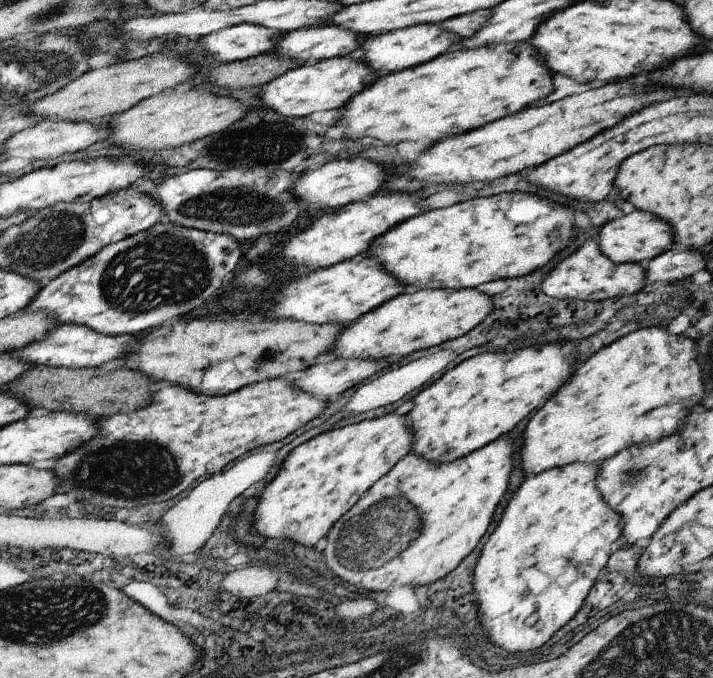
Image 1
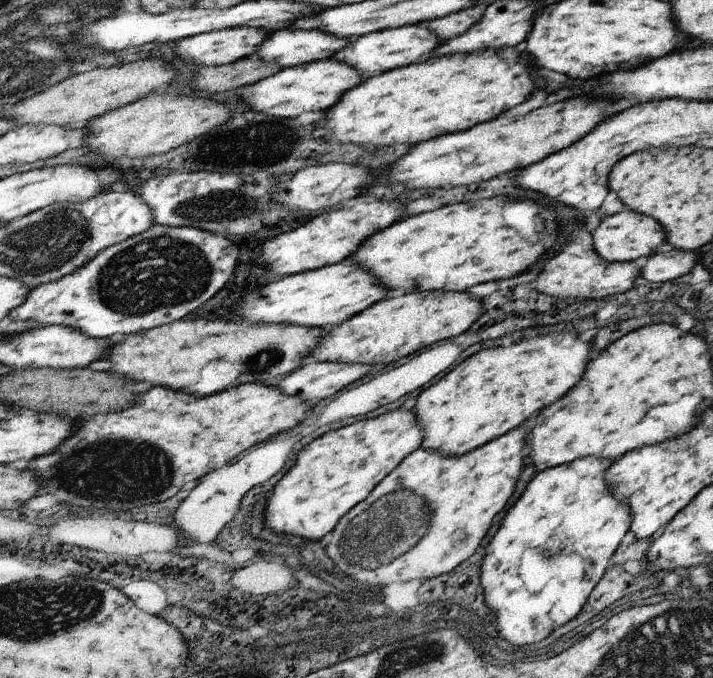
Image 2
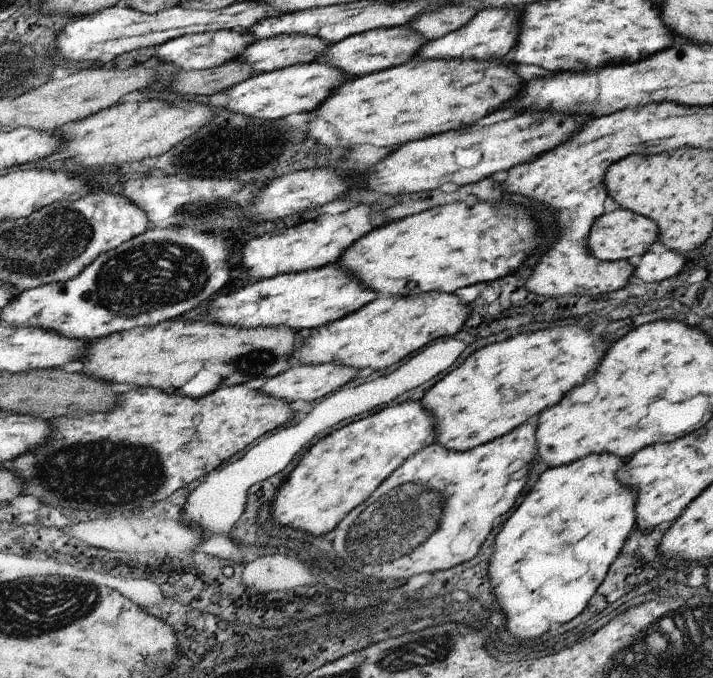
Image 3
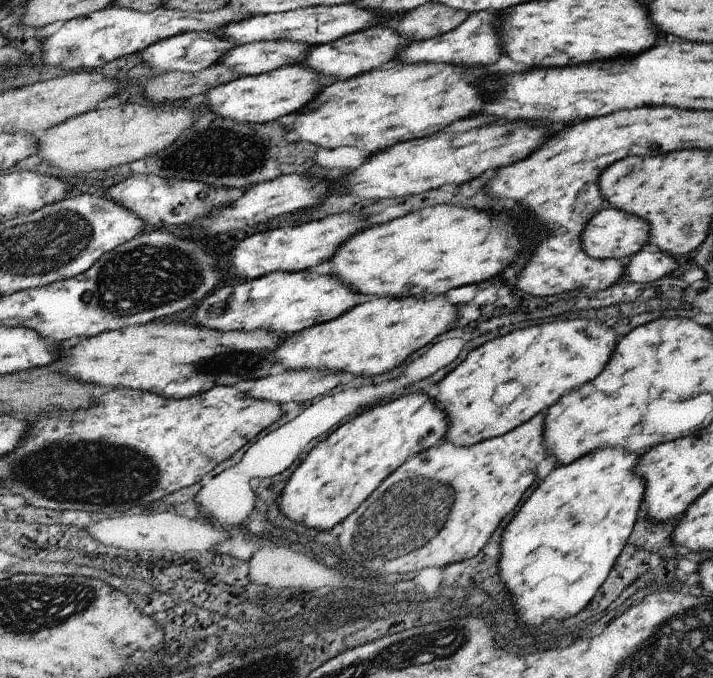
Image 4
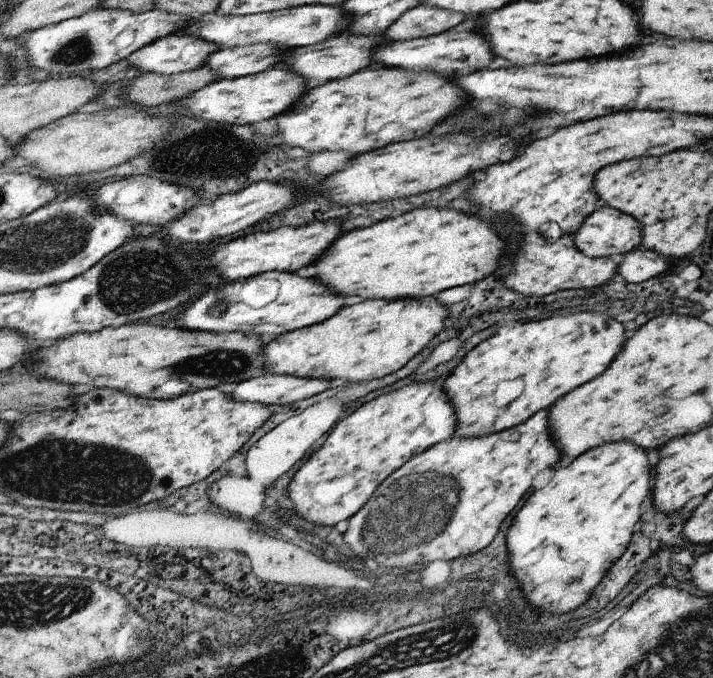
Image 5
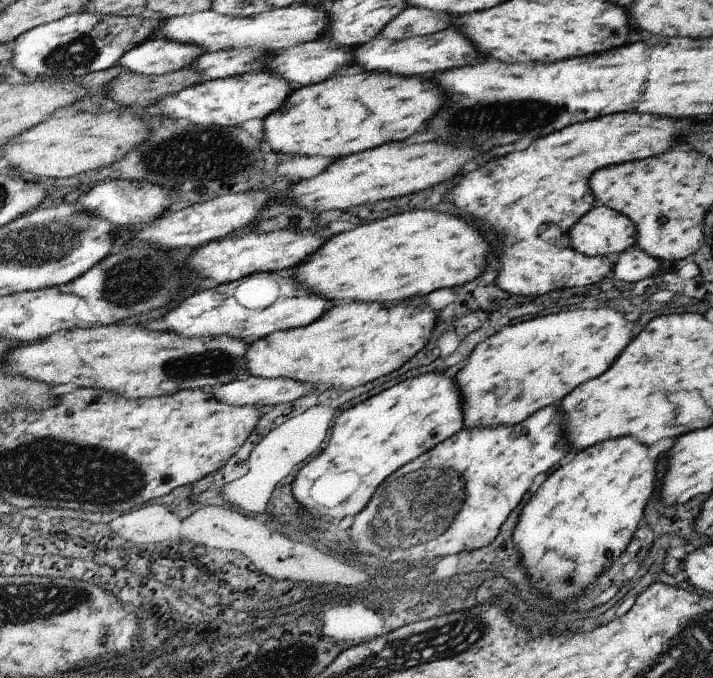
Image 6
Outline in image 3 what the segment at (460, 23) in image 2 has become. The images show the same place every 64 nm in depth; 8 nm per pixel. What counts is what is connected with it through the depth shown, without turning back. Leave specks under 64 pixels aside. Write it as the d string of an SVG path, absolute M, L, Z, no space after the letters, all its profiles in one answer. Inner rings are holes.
M449 5L437 11L416 16L406 27L421 33L425 40L432 41L460 29L477 14L477 11L465 5Z

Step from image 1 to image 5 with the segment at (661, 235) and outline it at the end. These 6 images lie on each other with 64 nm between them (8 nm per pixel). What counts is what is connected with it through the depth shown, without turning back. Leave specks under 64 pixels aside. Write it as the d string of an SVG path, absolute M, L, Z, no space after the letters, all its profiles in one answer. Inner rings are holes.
M611 207L596 208L588 214L578 226L574 234L576 250L591 258L608 257L613 254L626 254L640 245L642 241L642 226L629 215L623 214Z

